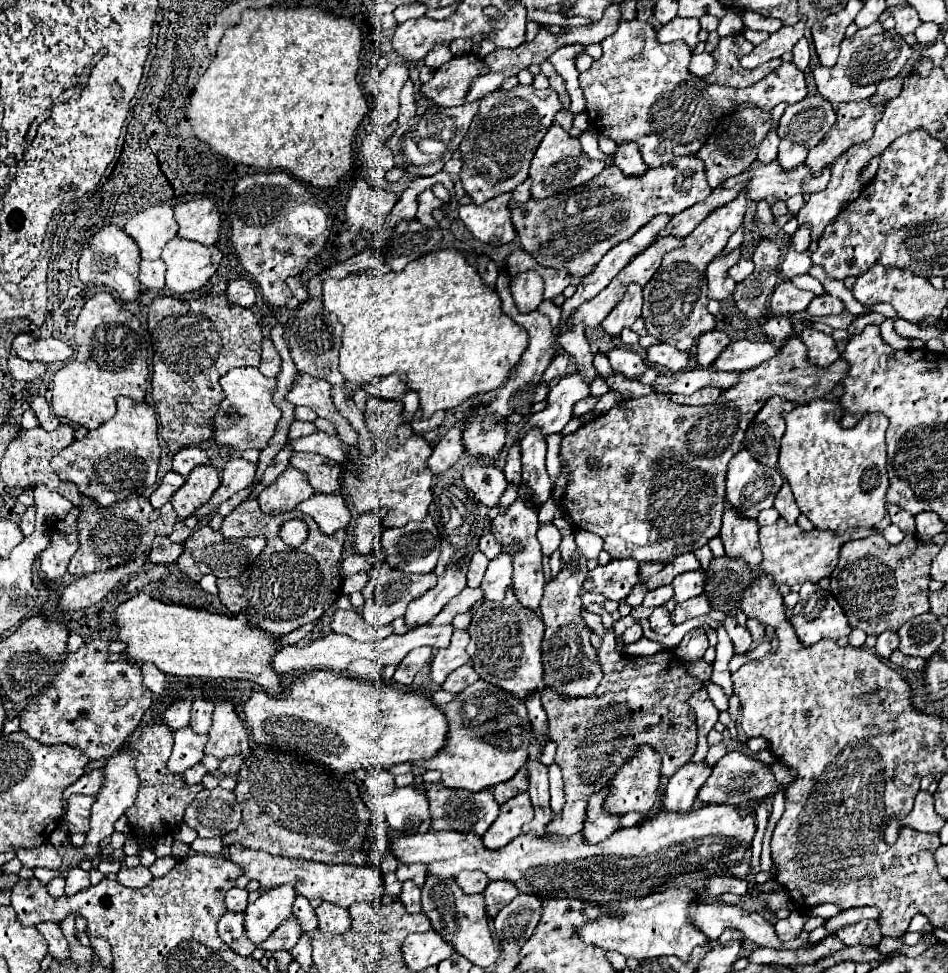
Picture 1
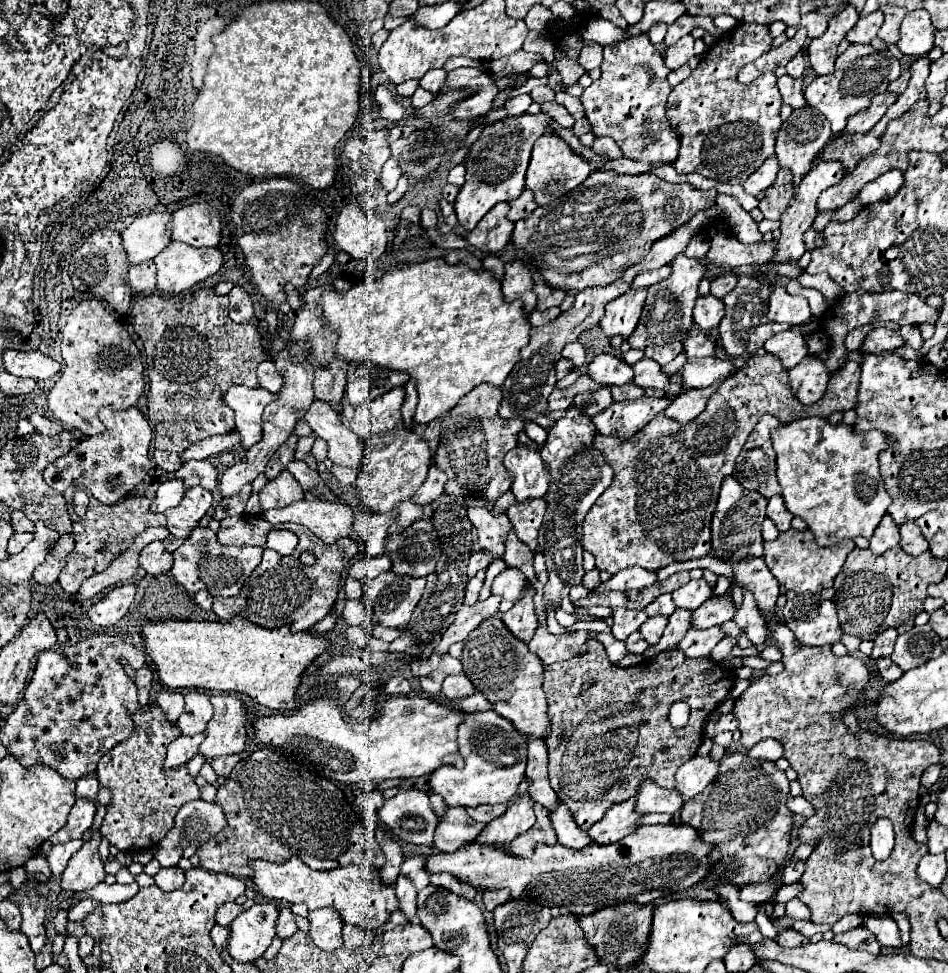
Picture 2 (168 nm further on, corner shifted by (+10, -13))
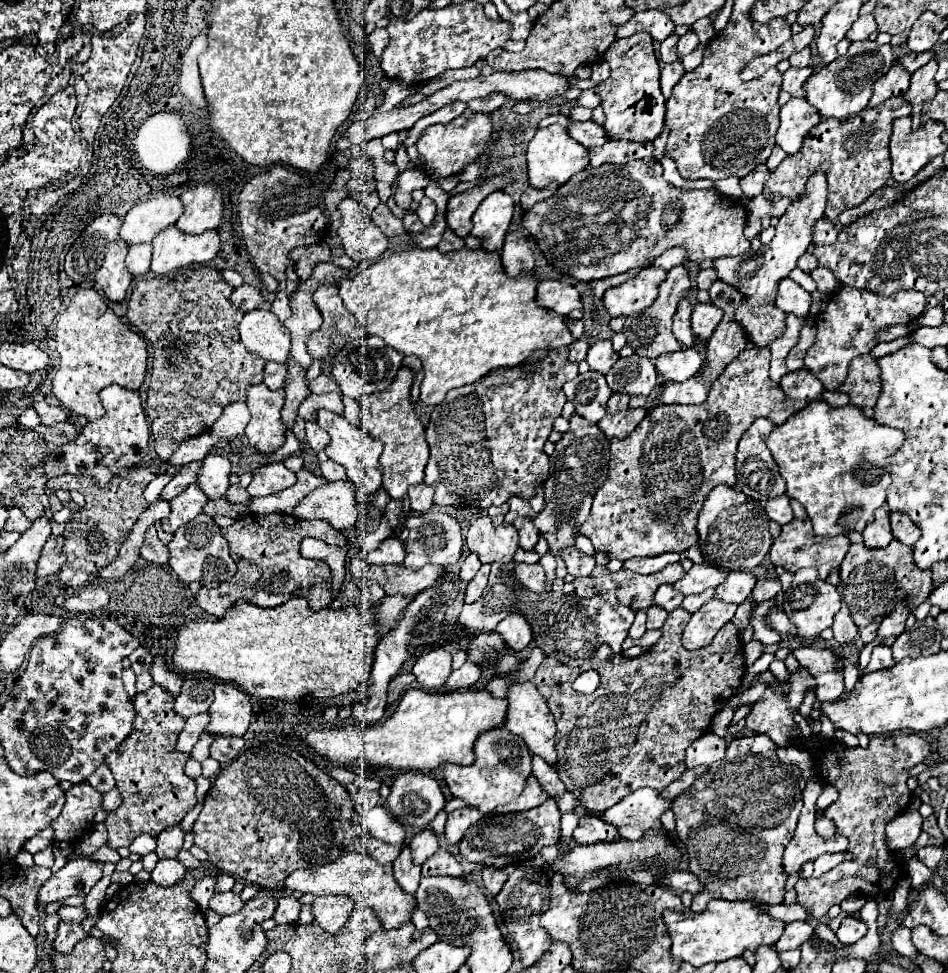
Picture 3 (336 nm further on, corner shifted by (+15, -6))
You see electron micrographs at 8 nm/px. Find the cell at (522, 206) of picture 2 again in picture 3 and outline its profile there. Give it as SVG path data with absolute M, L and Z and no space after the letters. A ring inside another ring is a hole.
M548 185L548 187L544 187L544 189L528 187L528 189L522 193L522 197L520 197L520 207L522 207L524 211L528 211L534 203L552 197L552 193L556 193L556 189L558 189L558 185Z

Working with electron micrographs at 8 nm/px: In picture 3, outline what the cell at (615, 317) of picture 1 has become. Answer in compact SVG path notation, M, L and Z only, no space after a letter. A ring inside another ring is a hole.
M642 269L638 277L604 293L602 301L606 311L610 313L610 317L628 317L632 313L642 313L656 299L656 289L660 281L664 281L664 277L664 269Z

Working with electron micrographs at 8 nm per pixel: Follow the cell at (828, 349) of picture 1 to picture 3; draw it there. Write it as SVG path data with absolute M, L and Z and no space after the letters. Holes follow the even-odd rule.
M806 367L800 371L786 373L780 379L780 387L790 399L804 399L804 401L812 401L820 397L824 391L822 381L818 381L818 377L814 377L814 373L810 373Z

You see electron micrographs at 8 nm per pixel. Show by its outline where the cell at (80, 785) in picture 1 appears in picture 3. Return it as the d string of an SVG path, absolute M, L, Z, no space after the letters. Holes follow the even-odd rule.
M152 685L148 691L138 693L134 699L134 729L114 751L110 751L104 763L110 767L116 779L116 789L122 797L118 809L110 811L106 817L108 847L128 847L138 835L148 833L158 837L168 825L176 825L182 817L196 805L196 783L184 773L184 765L190 755L174 749L176 737L184 727L184 719L176 717L172 709L172 697L164 689Z

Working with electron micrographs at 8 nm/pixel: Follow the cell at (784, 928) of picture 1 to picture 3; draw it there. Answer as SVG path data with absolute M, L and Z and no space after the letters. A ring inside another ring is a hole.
M794 921L784 925L782 937L776 941L778 951L788 951L788 949L798 949L802 943L806 943L814 933L812 923L808 921Z

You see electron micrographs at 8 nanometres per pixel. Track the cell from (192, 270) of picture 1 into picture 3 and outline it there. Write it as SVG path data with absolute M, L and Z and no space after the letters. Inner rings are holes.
M168 227L152 241L152 273L170 275L188 265L204 265L216 257L220 239L216 231L202 235L186 235L176 227Z

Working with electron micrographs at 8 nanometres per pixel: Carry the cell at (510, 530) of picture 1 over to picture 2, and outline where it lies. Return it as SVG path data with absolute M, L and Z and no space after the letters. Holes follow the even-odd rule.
M529 588L525 596L509 612L501 614L501 620L507 626L507 630L523 642L529 642L537 630L537 614L533 606L533 596L535 596L535 590Z

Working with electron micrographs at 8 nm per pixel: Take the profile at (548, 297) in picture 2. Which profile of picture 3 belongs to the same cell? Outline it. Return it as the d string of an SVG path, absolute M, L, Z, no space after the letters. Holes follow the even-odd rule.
M540 281L536 291L536 305L552 309L558 315L568 315L572 309L580 309L580 291L564 281Z

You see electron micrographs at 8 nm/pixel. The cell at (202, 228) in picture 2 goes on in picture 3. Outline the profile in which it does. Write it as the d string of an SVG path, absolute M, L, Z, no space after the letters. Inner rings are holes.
M196 185L180 195L184 205L182 217L176 227L188 235L200 235L218 229L222 221L222 193L212 185Z

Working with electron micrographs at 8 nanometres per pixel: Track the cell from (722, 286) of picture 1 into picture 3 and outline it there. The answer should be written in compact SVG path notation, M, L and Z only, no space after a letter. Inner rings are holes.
M696 303L692 311L692 331L698 339L708 339L722 319L722 311L712 303Z

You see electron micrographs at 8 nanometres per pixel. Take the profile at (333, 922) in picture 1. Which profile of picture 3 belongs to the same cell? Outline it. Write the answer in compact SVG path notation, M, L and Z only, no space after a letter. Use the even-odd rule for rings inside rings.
M320 895L312 903L316 925L320 925L330 935L336 935L342 929L352 909L354 909L352 899L344 895Z

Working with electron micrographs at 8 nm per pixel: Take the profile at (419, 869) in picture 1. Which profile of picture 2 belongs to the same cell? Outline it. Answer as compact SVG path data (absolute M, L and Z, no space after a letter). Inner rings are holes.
M411 856L403 862L401 866L401 874L403 876L409 876L411 882L423 890L427 884L429 884L429 872L425 872L425 856Z

